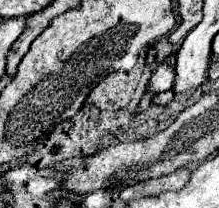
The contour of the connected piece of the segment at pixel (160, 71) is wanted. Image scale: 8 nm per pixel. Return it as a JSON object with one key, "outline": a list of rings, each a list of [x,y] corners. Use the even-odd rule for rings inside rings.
{"outline":[[[176,51],[170,53],[154,71],[154,75],[148,81],[148,93],[160,93],[168,91],[174,85],[174,67],[176,67]]]}

